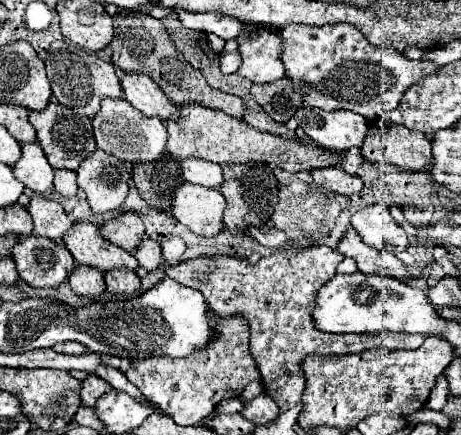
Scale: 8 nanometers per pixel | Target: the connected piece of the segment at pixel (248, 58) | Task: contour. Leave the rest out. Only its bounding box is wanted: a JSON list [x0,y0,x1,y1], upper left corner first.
[237,24,285,84]

